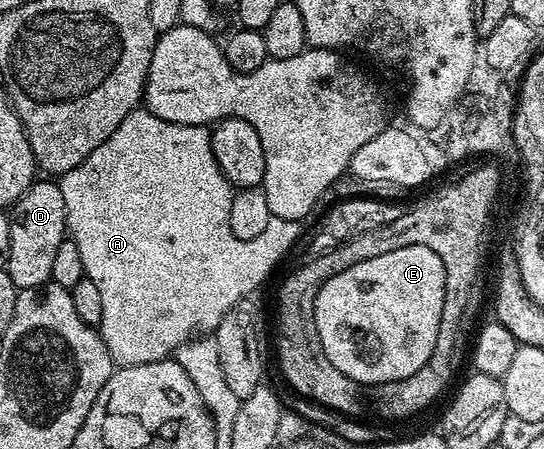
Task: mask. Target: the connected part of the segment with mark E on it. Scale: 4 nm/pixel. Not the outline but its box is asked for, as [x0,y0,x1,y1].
[314,244,444,386]

